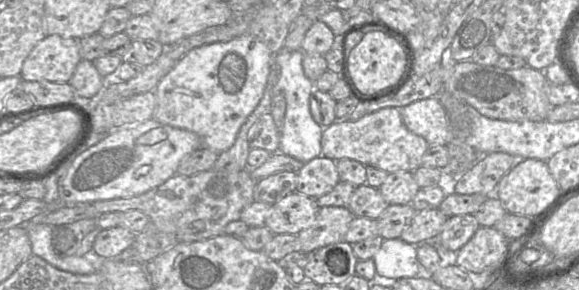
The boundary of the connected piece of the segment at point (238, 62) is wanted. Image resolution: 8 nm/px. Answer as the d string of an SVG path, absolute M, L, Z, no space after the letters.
M247 33L226 42L194 48L175 64L154 89L156 107L152 119L196 133L202 140L202 146L220 154L232 147L241 126L259 104L273 65L274 54L268 46Z

